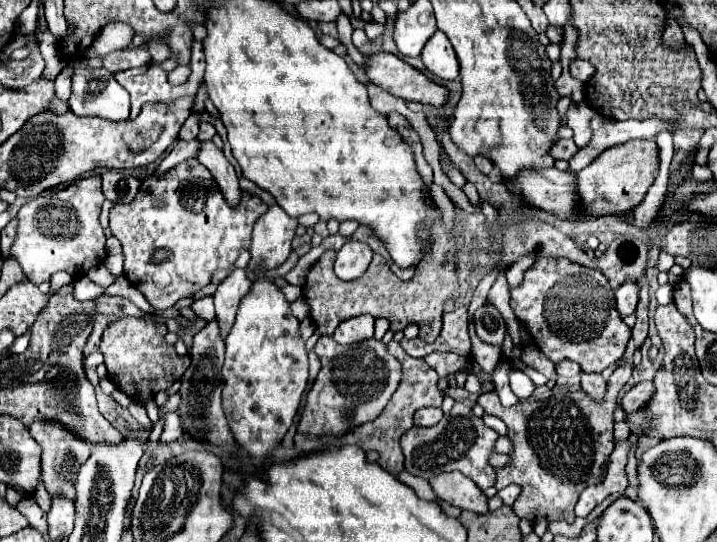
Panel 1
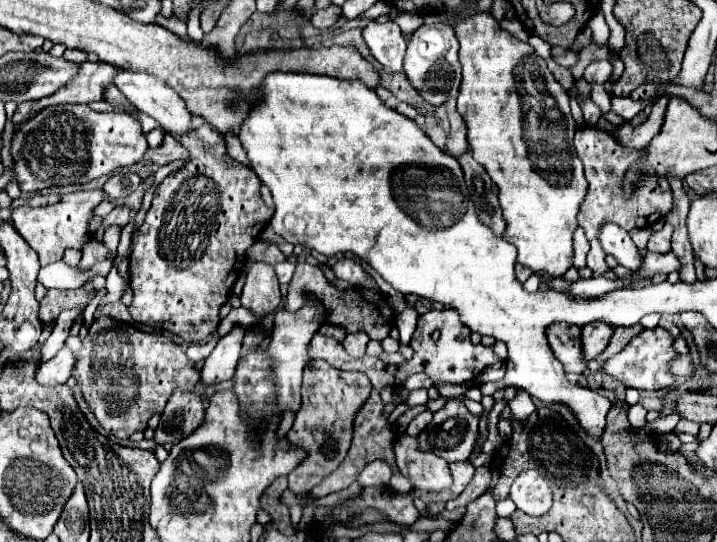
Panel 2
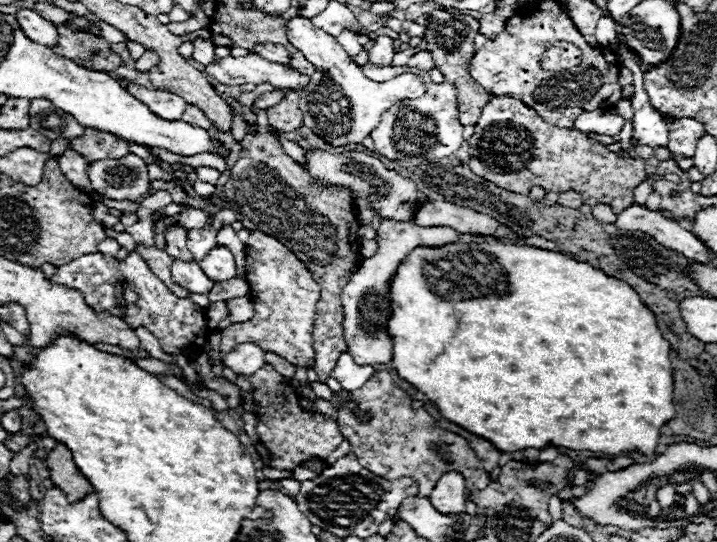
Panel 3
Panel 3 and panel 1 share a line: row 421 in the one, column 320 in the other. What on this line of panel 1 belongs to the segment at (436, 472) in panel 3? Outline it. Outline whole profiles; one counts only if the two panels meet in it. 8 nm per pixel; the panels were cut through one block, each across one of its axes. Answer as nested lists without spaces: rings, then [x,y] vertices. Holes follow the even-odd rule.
[[[322,336],[314,350],[322,360],[322,370],[308,392],[298,432],[308,432],[310,436],[344,434],[354,426],[378,418],[396,392],[402,376],[402,366],[388,352],[386,344],[378,338],[368,338],[364,342],[342,346],[332,336]]]

